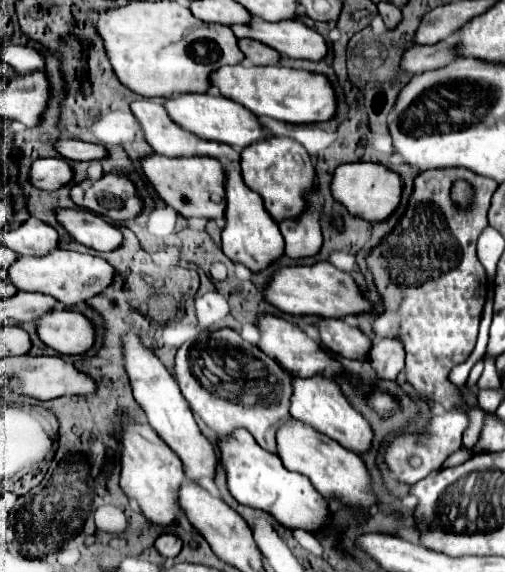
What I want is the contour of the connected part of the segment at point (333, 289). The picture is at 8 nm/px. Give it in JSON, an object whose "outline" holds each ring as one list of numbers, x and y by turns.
{"outline":[[330,262,280,270,272,278,270,288,264,292,264,298,286,314,312,314,318,318,344,318,348,314,362,314,374,310,374,304,366,298,354,278,346,272,340,272]]}

